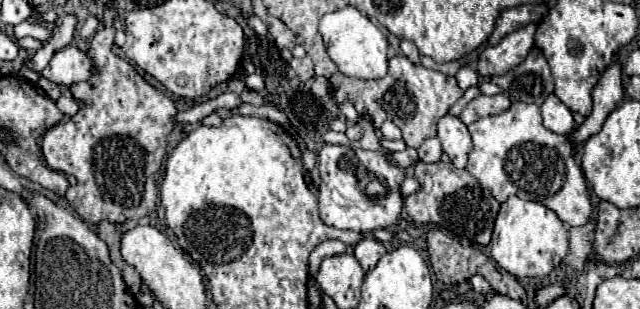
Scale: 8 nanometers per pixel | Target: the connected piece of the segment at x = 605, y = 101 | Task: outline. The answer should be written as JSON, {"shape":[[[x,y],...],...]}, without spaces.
{"shape":[[[615,59],[599,77],[599,83],[591,91],[593,111],[591,115],[575,127],[571,133],[573,143],[585,143],[591,135],[599,133],[607,115],[623,101],[623,83],[621,83],[621,63]]]}

